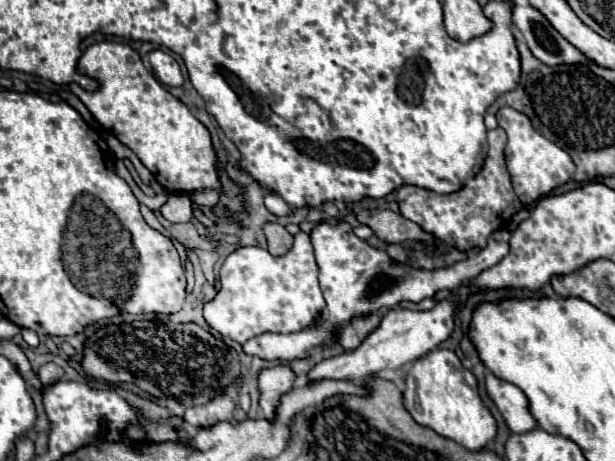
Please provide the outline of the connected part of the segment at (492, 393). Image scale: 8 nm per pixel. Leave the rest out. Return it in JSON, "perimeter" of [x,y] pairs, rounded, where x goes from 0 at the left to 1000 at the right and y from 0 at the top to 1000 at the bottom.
{"perimeter":[[[790,809],[790,852],[816,896],[833,939],[855,939],[872,926],[872,909],[859,892],[855,857],[839,835]]]}

